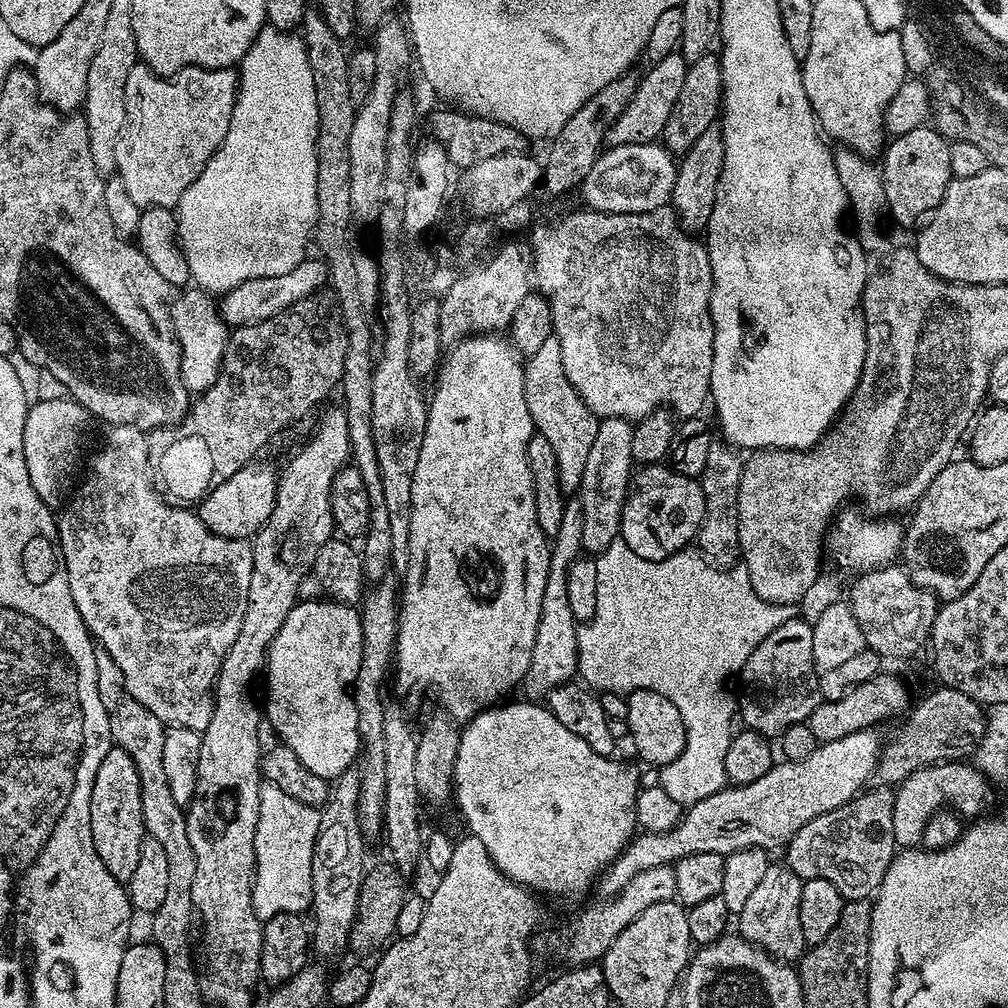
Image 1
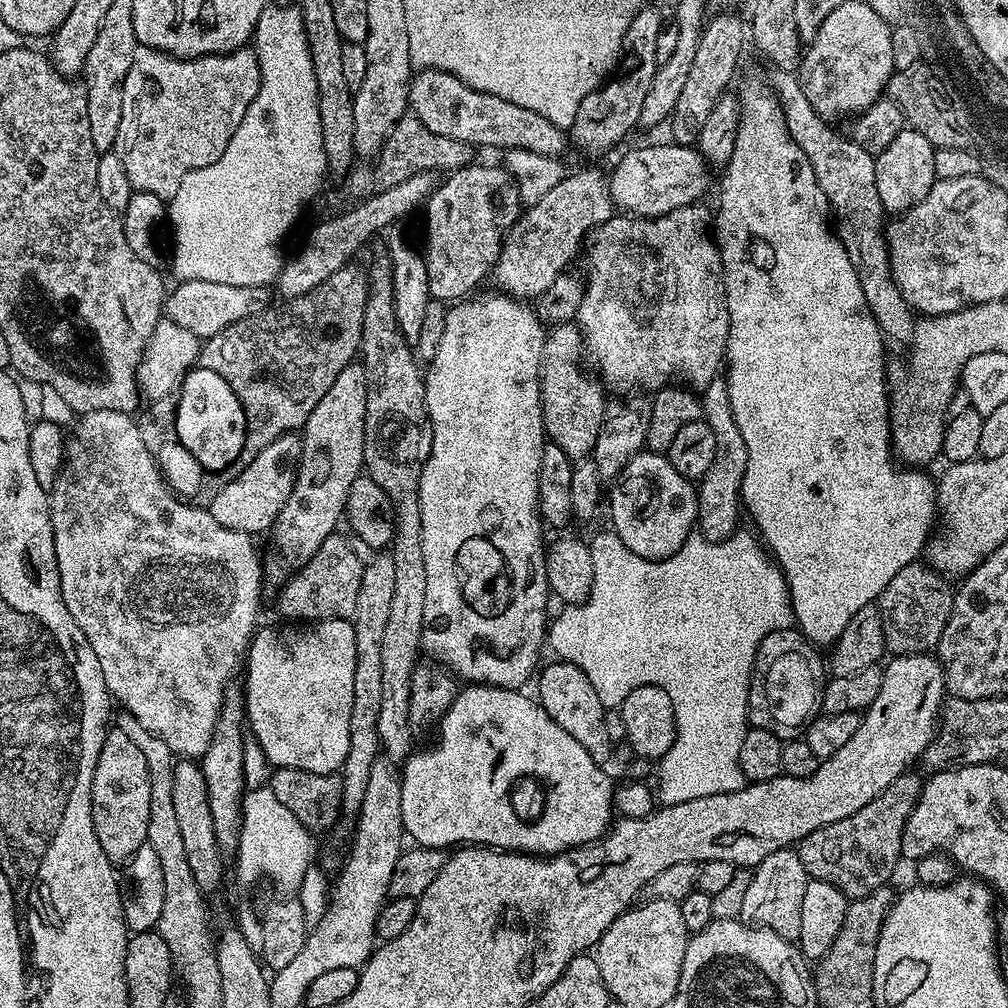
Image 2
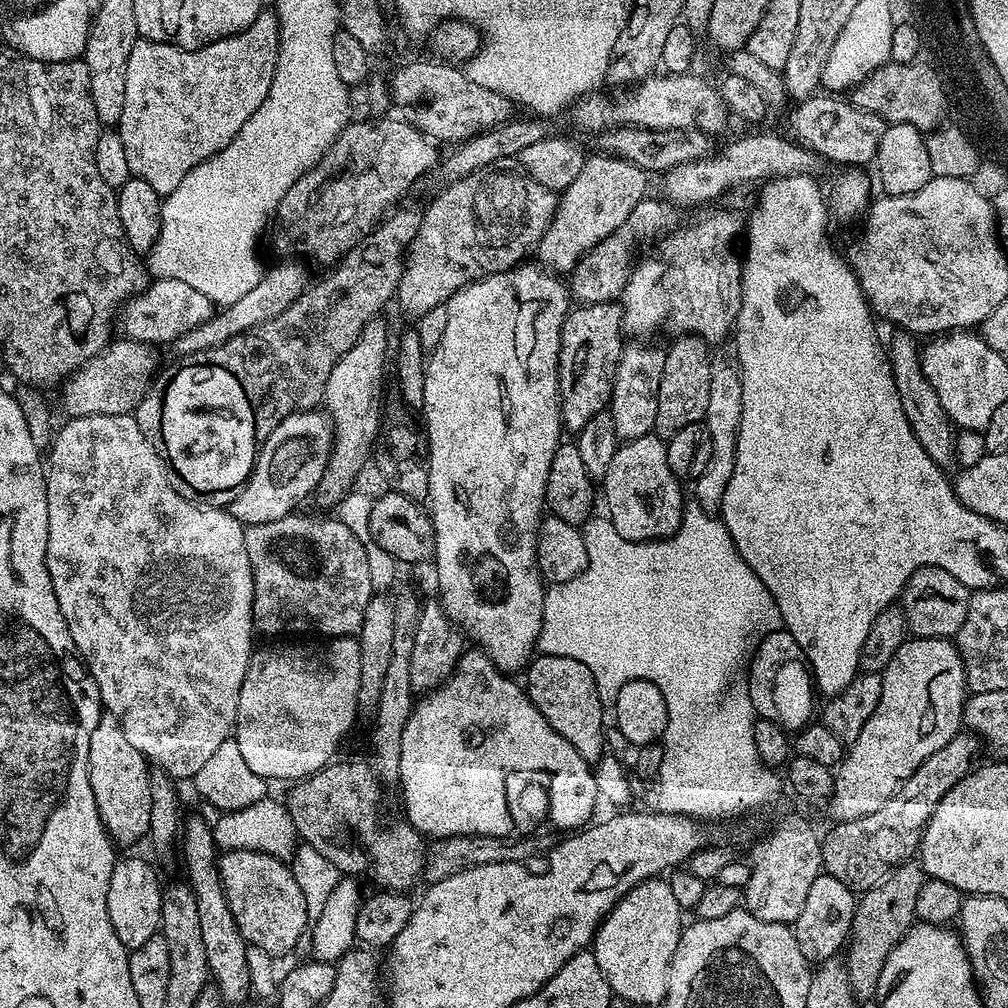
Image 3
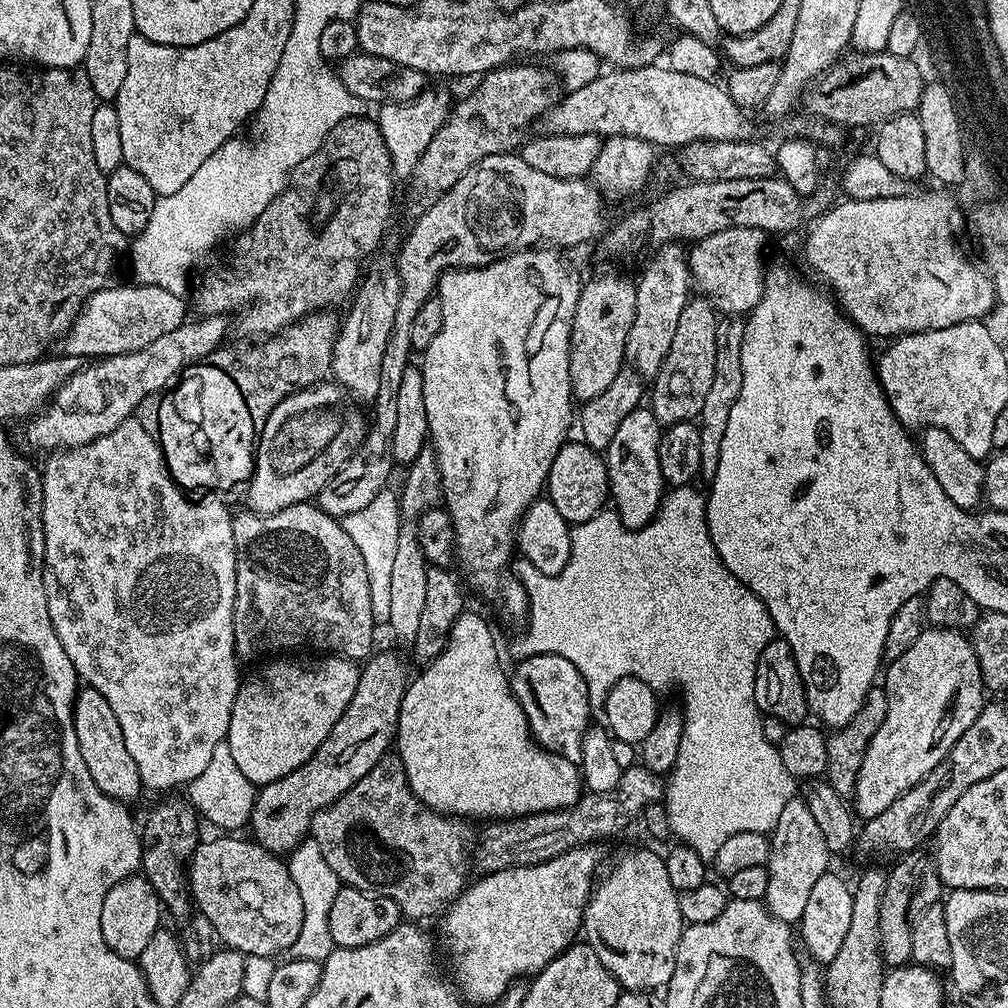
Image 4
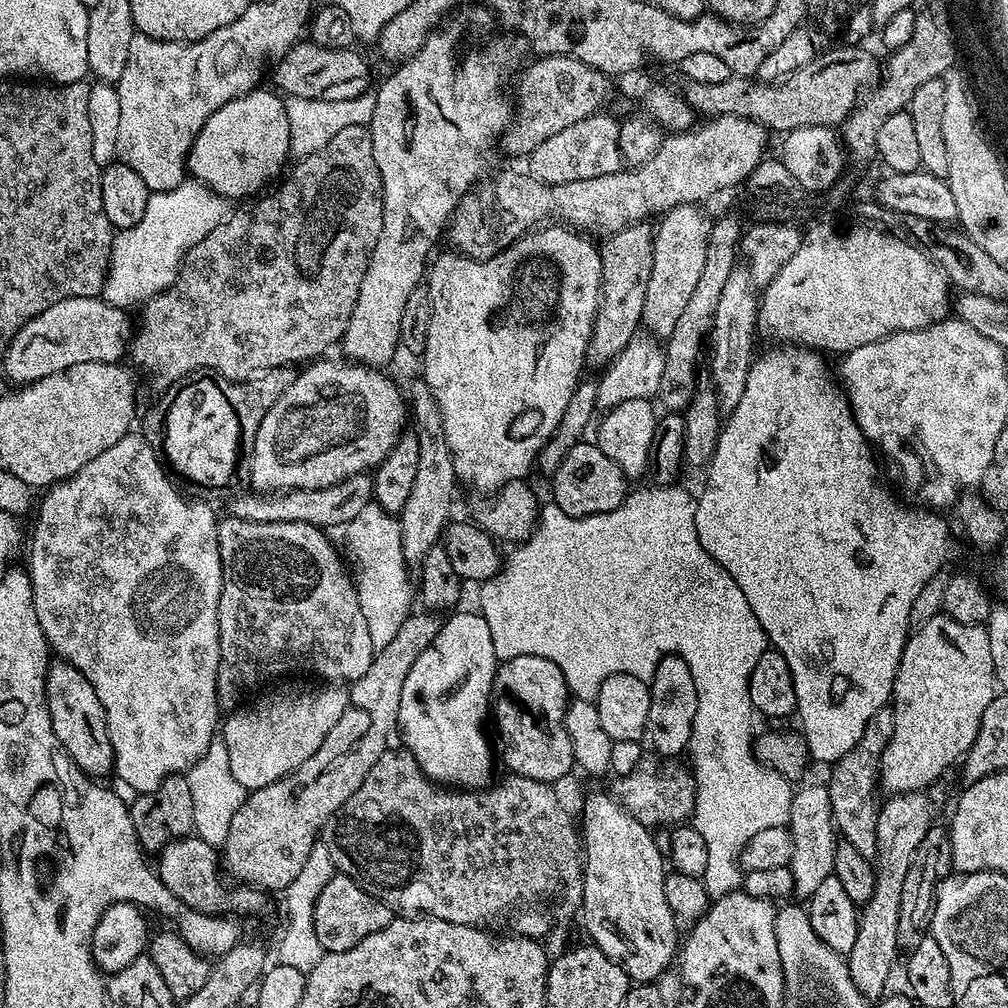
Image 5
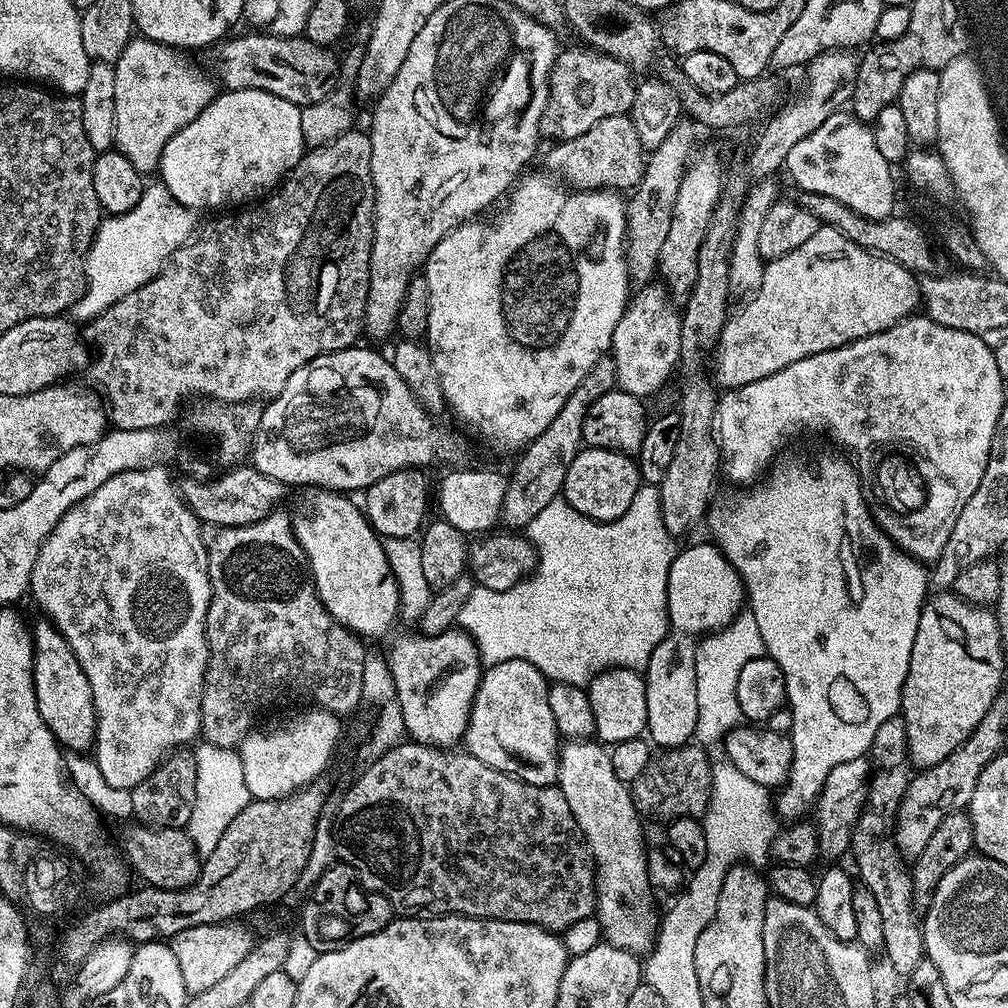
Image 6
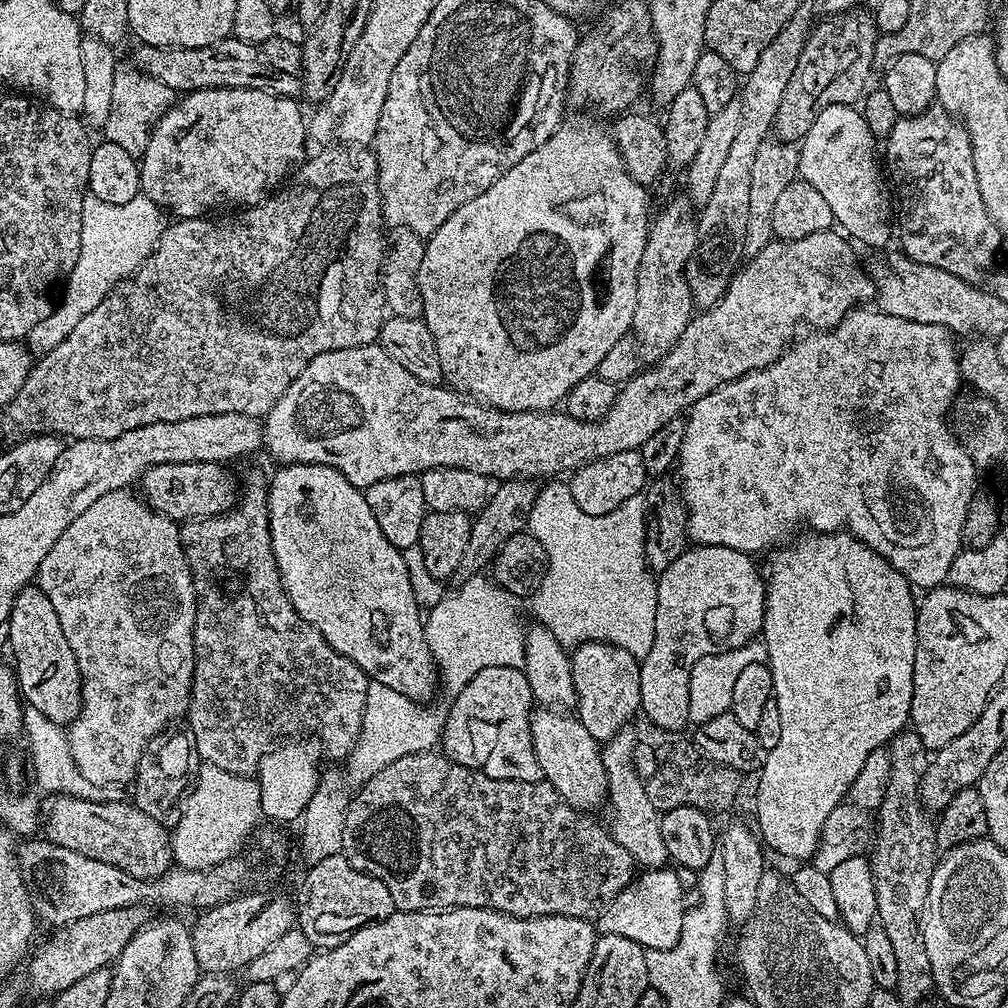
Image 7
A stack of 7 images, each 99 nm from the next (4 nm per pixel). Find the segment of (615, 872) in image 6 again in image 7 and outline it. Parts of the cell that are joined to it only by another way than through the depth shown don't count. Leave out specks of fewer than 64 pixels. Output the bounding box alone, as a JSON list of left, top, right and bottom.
[530,708,608,814]

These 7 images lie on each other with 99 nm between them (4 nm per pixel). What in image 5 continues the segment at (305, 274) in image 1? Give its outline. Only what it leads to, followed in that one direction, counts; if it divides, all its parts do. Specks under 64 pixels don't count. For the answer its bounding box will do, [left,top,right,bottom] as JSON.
[2,296,134,386]

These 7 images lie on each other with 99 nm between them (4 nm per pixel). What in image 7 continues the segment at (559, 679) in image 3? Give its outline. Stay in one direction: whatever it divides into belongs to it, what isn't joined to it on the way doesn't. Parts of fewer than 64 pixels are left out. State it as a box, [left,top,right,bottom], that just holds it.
[442,666,544,782]

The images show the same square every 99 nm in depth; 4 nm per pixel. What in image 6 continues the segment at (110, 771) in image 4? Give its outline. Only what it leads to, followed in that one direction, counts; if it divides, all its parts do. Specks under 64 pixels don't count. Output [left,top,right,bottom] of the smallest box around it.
[30,618,96,753]

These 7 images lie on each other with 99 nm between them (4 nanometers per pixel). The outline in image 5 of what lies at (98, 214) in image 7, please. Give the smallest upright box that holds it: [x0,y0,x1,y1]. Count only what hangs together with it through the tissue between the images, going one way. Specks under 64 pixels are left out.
[102,178,226,310]

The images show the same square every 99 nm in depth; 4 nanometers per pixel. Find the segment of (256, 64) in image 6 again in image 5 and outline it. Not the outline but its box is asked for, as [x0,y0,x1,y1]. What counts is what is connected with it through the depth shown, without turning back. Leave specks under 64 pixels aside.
[275,42,368,102]

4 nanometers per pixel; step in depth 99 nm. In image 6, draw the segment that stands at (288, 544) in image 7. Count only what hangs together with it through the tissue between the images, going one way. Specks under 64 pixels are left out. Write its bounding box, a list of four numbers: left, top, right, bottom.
[290,486,482,750]

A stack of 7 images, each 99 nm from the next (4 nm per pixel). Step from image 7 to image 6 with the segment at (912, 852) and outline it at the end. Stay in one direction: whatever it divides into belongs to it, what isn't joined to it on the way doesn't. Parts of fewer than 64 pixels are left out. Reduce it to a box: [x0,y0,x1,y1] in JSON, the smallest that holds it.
[850,714,926,978]

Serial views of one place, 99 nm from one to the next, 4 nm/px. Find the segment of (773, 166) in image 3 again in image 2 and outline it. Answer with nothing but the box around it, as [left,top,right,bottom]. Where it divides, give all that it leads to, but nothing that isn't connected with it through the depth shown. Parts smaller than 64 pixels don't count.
[608,143,710,217]

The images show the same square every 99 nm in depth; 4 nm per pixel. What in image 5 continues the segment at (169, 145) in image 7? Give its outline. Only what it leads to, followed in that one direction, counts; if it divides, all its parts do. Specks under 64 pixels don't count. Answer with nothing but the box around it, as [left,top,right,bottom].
[186,91,292,201]

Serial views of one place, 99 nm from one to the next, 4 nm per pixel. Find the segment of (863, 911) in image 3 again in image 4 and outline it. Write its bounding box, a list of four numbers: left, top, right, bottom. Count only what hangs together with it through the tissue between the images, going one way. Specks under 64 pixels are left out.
[880,850,942,969]

